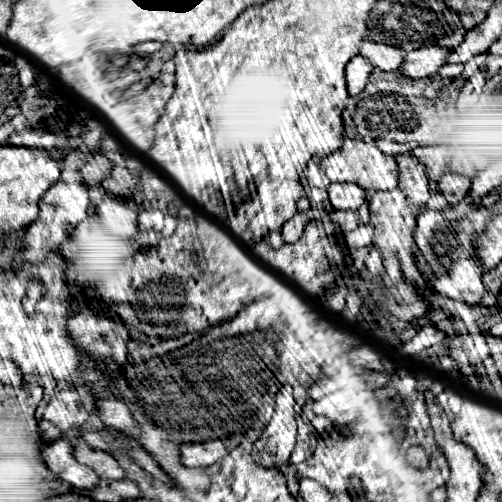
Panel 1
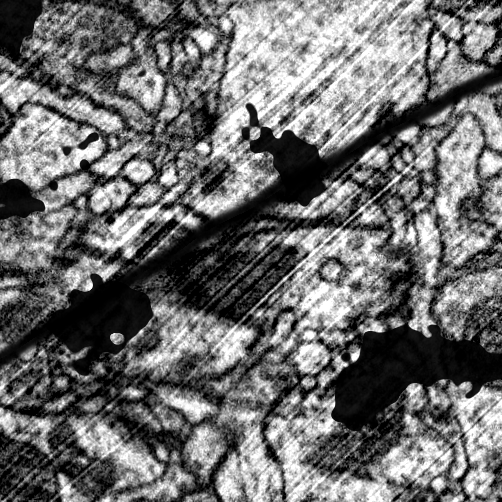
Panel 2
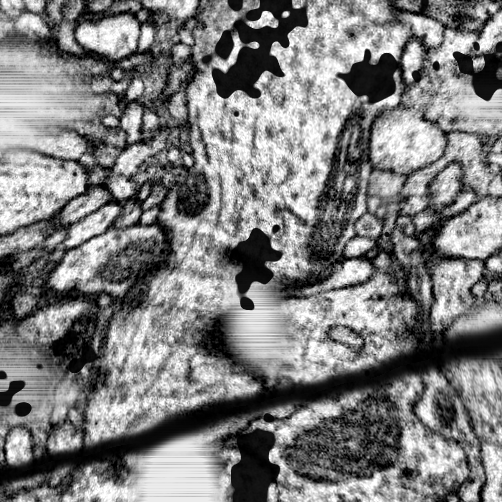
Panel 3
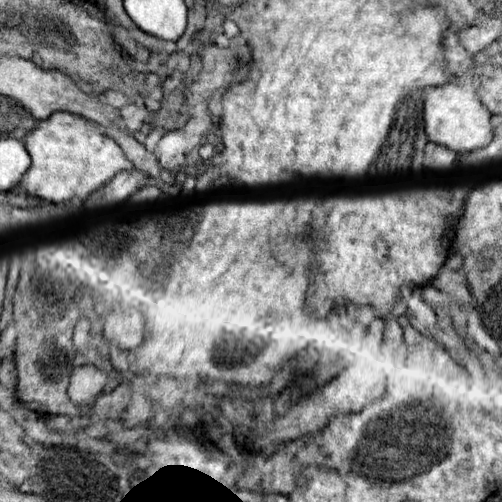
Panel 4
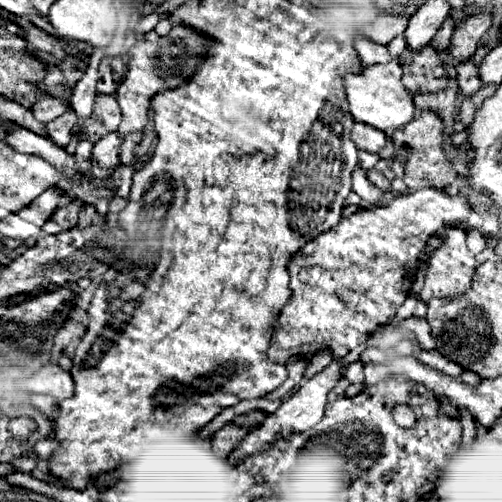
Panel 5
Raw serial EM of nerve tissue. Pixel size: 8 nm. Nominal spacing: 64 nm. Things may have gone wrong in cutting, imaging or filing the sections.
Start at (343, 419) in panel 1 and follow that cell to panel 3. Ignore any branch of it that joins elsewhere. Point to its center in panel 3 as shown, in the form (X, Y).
(276, 161)

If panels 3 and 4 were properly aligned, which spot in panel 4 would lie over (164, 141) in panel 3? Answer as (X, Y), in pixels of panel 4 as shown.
(198, 136)

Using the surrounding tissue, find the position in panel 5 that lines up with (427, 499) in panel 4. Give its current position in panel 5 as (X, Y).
(367, 501)

